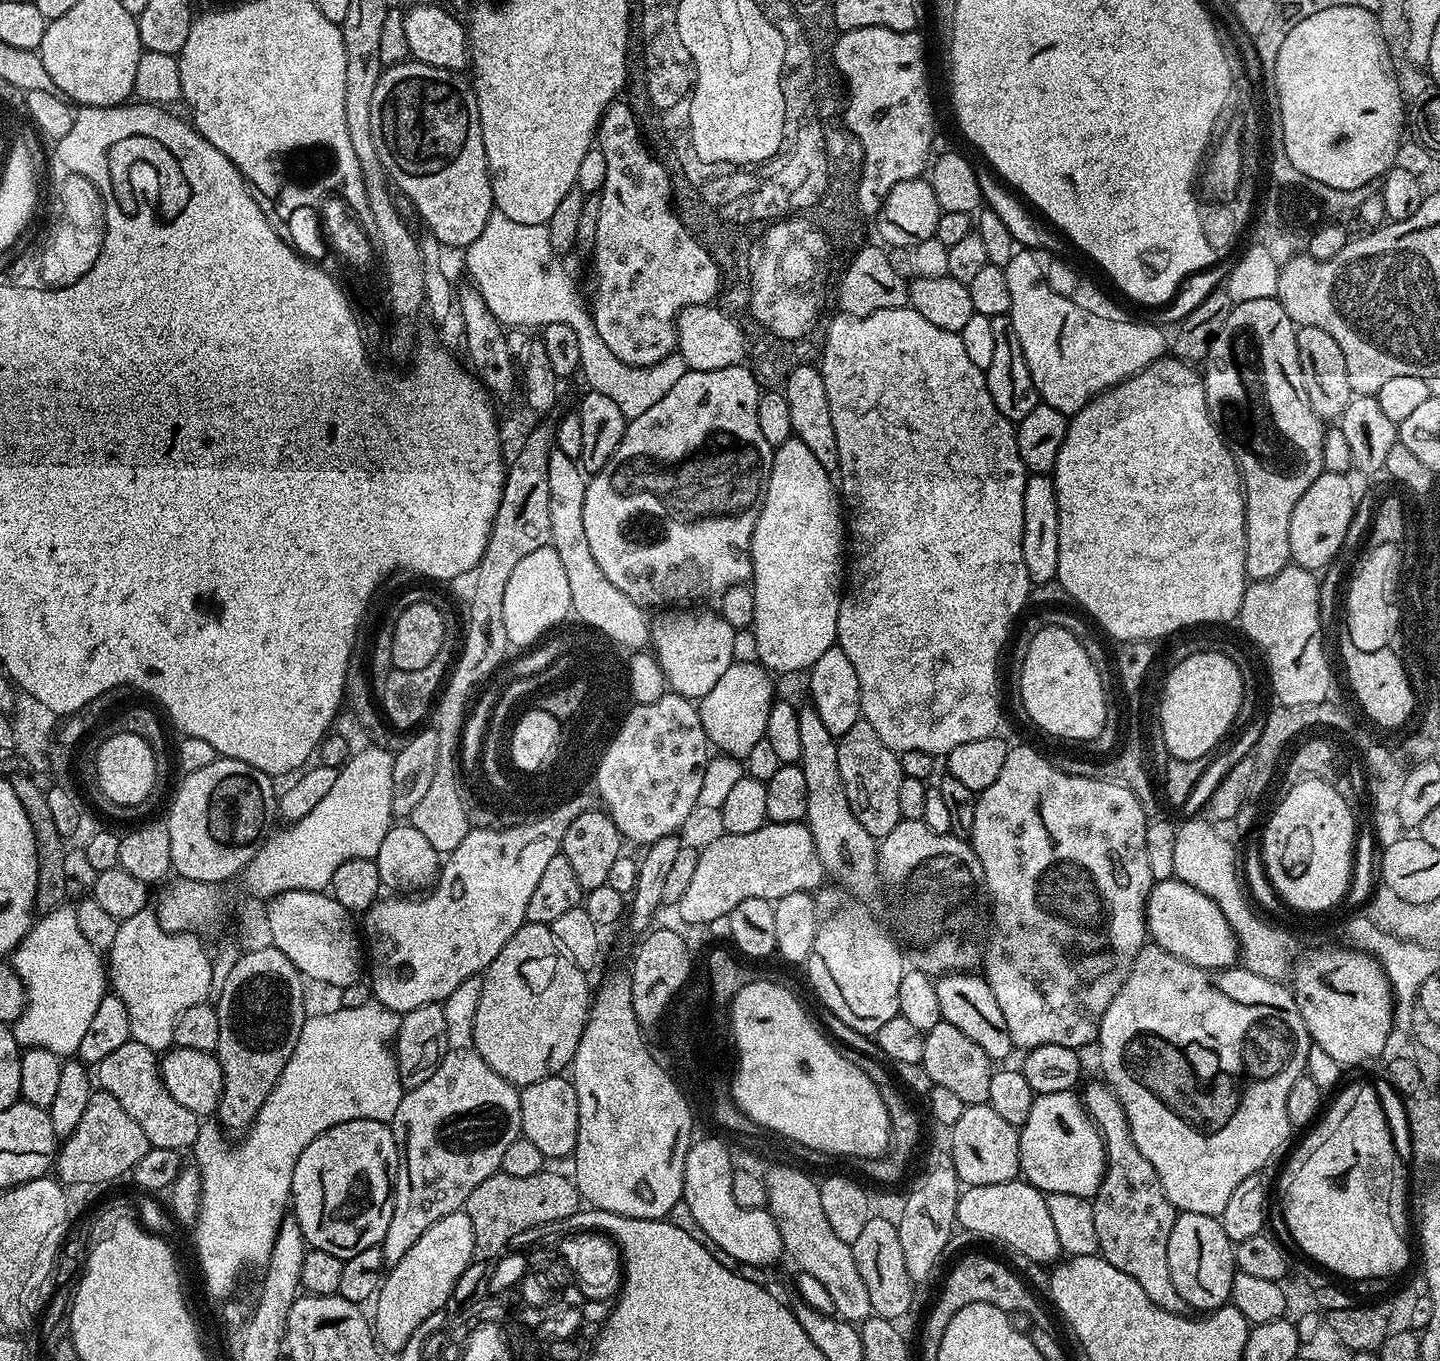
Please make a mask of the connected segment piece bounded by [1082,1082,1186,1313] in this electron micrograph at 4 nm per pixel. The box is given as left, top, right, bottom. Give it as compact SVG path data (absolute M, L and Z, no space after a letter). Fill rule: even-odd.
M1103 1082L1086 1084L1082 1091L1084 1110L1092 1117L1096 1127L1103 1130L1106 1157L1104 1177L1092 1200L1099 1255L1110 1262L1110 1266L1122 1270L1122 1274L1130 1274L1130 1278L1134 1278L1134 1282L1146 1290L1146 1298L1150 1298L1154 1306L1162 1306L1162 1310L1167 1312L1183 1313L1186 1305L1178 1296L1178 1291L1174 1290L1167 1261L1167 1242L1178 1209L1166 1198L1162 1182L1158 1174L1154 1174L1154 1166L1150 1166L1150 1162L1138 1154L1122 1102L1118 1102L1111 1088Z

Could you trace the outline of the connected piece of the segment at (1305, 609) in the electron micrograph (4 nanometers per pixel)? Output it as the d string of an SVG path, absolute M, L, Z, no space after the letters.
M1289 563L1287 568L1278 570L1274 578L1251 581L1244 589L1238 625L1240 624L1241 630L1264 651L1264 660L1268 663L1268 676L1272 679L1271 695L1279 693L1284 700L1292 704L1319 700L1327 688L1328 675L1334 672L1334 668L1324 667L1324 655L1320 654L1323 650L1320 644L1324 637L1320 625L1320 586L1321 581L1317 573Z

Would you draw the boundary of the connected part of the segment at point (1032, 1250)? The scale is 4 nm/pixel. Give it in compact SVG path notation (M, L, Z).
M1023 1178L998 1182L994 1186L968 1186L961 1191L956 1207L956 1223L976 1236L989 1236L1009 1244L1020 1256L1036 1264L1052 1266L1061 1259L1058 1233L1050 1219L1046 1195Z

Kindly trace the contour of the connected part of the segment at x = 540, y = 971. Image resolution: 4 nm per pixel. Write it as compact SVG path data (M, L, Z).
M526 922L498 950L498 958L490 962L482 975L482 998L478 998L478 1010L474 1014L474 1046L482 1054L482 1062L517 1089L561 1075L571 1065L588 1021L590 988L588 992L585 969L565 954L549 925Z

